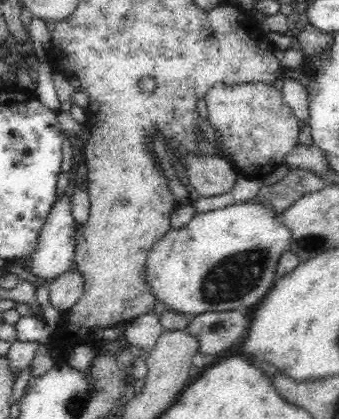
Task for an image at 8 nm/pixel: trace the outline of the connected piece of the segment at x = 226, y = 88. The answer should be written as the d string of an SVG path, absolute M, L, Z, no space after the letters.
M215 85L204 99L219 145L229 151L234 169L248 177L264 179L283 164L285 155L299 144L299 119L286 104L282 92L271 85Z

